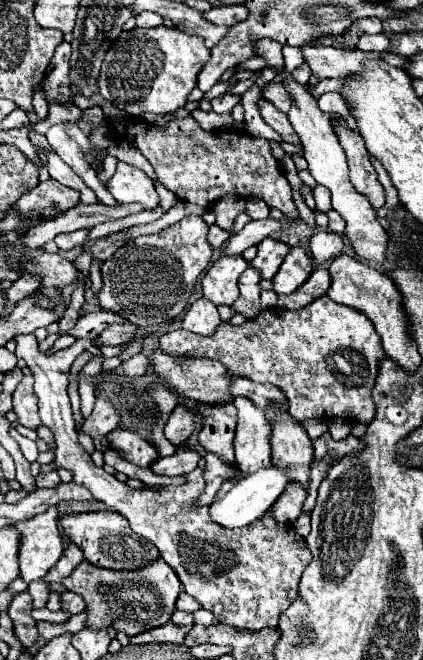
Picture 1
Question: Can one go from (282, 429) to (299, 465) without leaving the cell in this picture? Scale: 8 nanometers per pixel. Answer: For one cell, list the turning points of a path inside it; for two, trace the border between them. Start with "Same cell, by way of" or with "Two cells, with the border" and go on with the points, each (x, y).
Same cell, by way of (297, 459)

